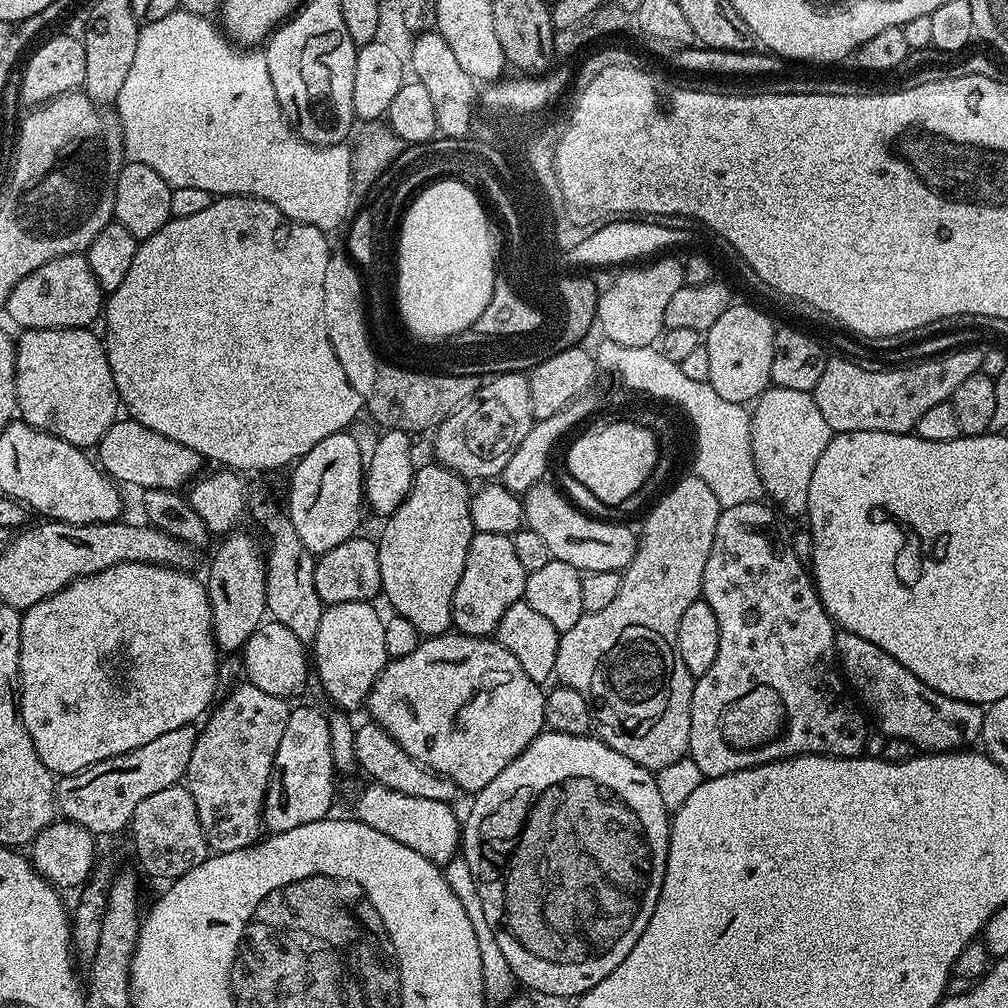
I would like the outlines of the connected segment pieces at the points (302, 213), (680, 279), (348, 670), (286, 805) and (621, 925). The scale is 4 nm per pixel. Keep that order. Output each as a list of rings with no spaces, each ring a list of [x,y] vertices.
[[[177,10],[166,14],[166,18],[158,18],[158,22],[150,22],[141,27],[138,34],[138,47],[134,49],[134,62],[130,65],[130,74],[126,74],[122,94],[118,94],[114,108],[116,117],[120,119],[120,133],[124,135],[125,157],[131,162],[142,162],[142,166],[150,166],[150,170],[162,174],[162,178],[172,189],[178,186],[194,186],[198,190],[212,193],[216,198],[255,196],[258,200],[265,200],[278,206],[278,210],[282,210],[282,214],[286,214],[291,220],[313,224],[321,228],[325,234],[332,234],[332,231],[345,219],[344,224],[350,216],[348,207],[352,204],[352,192],[354,193],[351,147],[347,143],[318,146],[303,140],[292,129],[284,112],[278,106],[278,98],[274,94],[274,82],[270,82],[270,70],[266,70],[263,51],[253,50],[248,46],[237,46],[217,25],[216,29],[212,23],[209,17]]]
[[[656,258],[639,266],[625,267],[621,271],[625,272],[608,289],[600,292],[596,324],[604,331],[603,339],[613,340],[627,348],[647,348],[659,341],[660,334],[665,329],[666,305],[685,284],[684,266],[680,260],[660,259],[664,258]]]
[[[363,600],[362,602],[338,602],[324,608],[321,622],[318,625],[318,632],[314,649],[314,674],[320,680],[320,688],[330,699],[335,707],[340,710],[353,710],[367,701],[368,695],[372,692],[374,682],[382,674],[385,664],[390,657],[386,650],[386,634],[384,633],[383,615],[376,613],[375,603]]]
[[[293,707],[286,718],[286,730],[282,734],[282,742],[278,742],[278,754],[274,754],[272,777],[264,795],[264,828],[275,834],[294,830],[294,826],[306,826],[306,822],[318,822],[329,815],[332,808],[332,795],[336,792],[336,784],[332,781],[332,751],[330,750],[330,726],[327,715],[316,708]]]
[[[545,730],[534,738],[534,742],[530,742],[530,746],[526,750],[522,750],[522,754],[518,754],[518,758],[514,758],[514,762],[510,762],[510,766],[506,766],[506,770],[502,770],[502,774],[498,774],[498,778],[494,778],[494,782],[487,784],[481,792],[475,793],[475,798],[470,818],[462,823],[462,855],[470,866],[470,874],[474,874],[474,882],[478,882],[478,898],[482,898],[482,914],[486,914],[486,922],[490,922],[490,930],[498,942],[498,950],[502,950],[502,958],[506,958],[509,972],[519,983],[521,980],[529,988],[525,989],[532,994],[541,992],[544,996],[572,996],[571,998],[583,996],[585,992],[598,986],[598,982],[602,982],[602,978],[606,978],[606,974],[610,974],[610,970],[614,970],[614,966],[618,966],[618,962],[622,962],[622,958],[626,958],[626,954],[630,954],[630,950],[634,950],[634,942],[638,942],[638,938],[642,938],[642,930],[646,930],[646,922],[650,922],[650,914],[654,914],[654,906],[658,906],[658,894],[664,881],[664,871],[668,861],[670,809],[662,802],[662,794],[658,794],[658,782],[655,775],[649,769],[638,766],[633,760],[626,758],[626,754],[618,754],[618,750],[611,748],[607,742],[595,734],[575,736],[574,734]]]

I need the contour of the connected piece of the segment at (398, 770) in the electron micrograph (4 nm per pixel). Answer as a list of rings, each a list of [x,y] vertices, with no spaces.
[[[367,723],[356,728],[354,738],[356,762],[361,773],[365,772],[368,778],[390,790],[398,790],[398,794],[410,794],[410,798],[431,798],[433,802],[453,803],[458,795],[458,789],[454,782],[450,782],[450,778],[440,776],[414,758],[410,758],[379,724]]]

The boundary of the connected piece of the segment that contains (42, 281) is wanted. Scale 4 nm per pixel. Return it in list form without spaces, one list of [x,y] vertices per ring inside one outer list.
[[[84,254],[63,256],[38,266],[14,290],[8,299],[6,315],[17,324],[17,329],[29,328],[86,328],[101,319],[106,303],[105,293],[100,291],[100,284],[90,270],[88,257]]]

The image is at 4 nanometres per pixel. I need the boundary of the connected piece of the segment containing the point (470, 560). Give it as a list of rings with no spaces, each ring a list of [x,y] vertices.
[[[476,532],[466,554],[466,566],[458,590],[454,590],[452,628],[461,636],[491,637],[502,614],[523,597],[527,577],[522,562],[518,562],[511,536]]]

